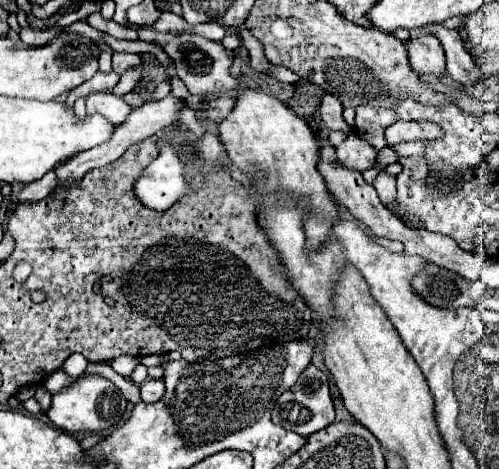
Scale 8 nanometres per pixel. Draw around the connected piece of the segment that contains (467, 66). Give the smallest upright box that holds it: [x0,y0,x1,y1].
[423,24,481,84]

